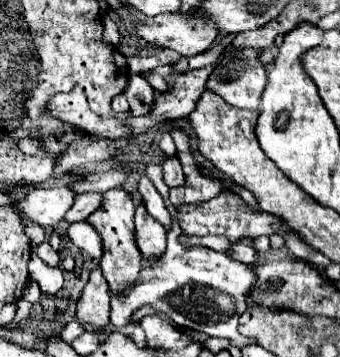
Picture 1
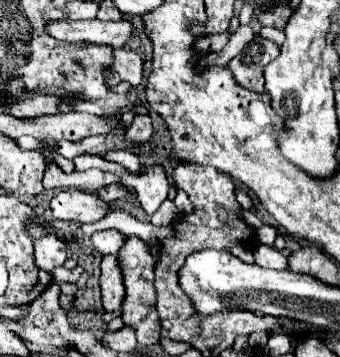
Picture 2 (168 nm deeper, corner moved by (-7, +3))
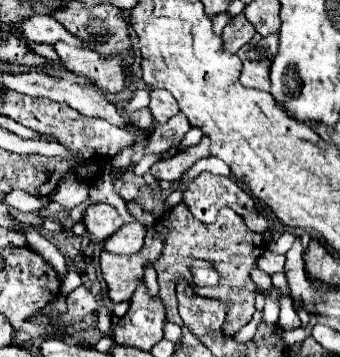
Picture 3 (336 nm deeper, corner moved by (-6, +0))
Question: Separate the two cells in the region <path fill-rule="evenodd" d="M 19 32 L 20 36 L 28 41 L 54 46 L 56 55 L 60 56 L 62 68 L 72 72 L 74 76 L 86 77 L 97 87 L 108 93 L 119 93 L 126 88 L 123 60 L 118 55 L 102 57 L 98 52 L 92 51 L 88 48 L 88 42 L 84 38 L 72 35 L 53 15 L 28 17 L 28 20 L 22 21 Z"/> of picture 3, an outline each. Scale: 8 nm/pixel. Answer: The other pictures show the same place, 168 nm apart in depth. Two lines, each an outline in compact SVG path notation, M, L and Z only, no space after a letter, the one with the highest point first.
M53 15L28 17L28 20L22 21L19 32L24 39L34 43L53 46L56 41L63 41L79 49L88 47L84 38L72 35Z
M56 41L53 46L62 68L74 76L86 77L108 93L119 93L126 88L123 60L118 55L102 57L88 47L79 49L63 41Z

